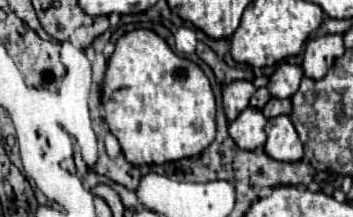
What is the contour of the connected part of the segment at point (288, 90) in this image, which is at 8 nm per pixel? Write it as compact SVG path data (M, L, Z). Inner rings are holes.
M280 64L276 68L276 72L270 76L268 82L268 90L274 98L292 98L292 94L296 94L300 80L302 80L304 72L300 66L294 64Z

